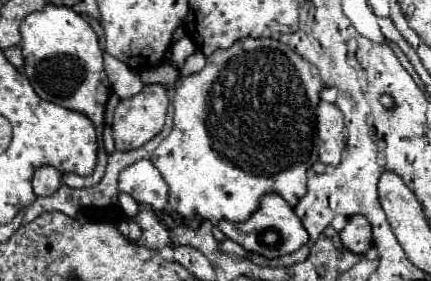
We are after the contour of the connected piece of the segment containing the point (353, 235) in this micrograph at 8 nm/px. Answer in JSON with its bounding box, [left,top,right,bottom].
[340,216,372,254]

